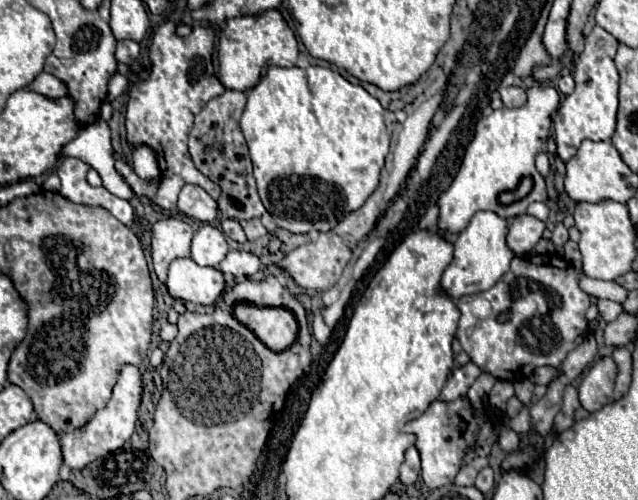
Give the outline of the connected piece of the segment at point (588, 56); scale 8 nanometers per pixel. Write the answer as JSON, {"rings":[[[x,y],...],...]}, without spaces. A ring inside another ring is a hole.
{"rings":[[[594,25],[592,33],[584,41],[584,51],[574,67],[576,89],[570,93],[556,117],[554,117],[554,137],[556,137],[556,155],[566,163],[578,151],[584,139],[610,141],[616,129],[616,109],[618,109],[618,71],[614,65],[618,41],[600,25]]]}

